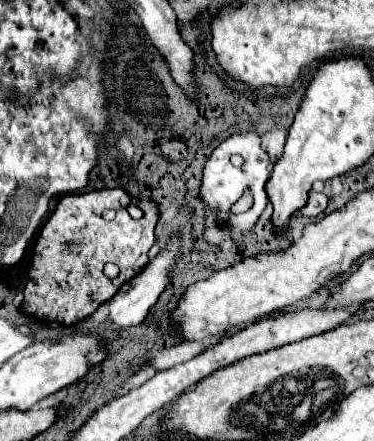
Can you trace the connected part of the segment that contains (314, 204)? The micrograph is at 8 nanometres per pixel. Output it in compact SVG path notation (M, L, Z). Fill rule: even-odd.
M310 191L308 203L306 203L306 207L300 213L306 215L306 217L318 217L318 215L322 215L326 211L326 207L328 207L328 197L324 193Z

